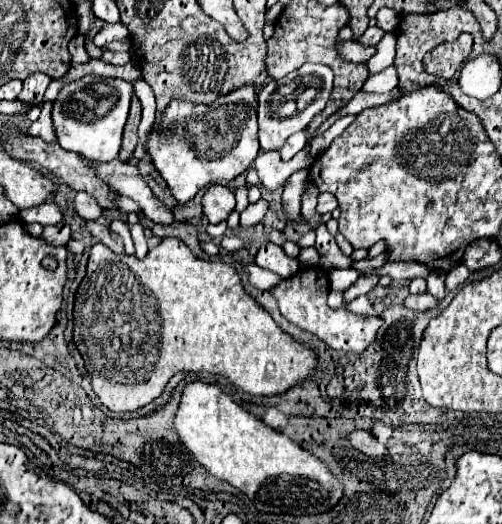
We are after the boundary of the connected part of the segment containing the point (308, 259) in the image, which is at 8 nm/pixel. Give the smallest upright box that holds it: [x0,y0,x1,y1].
[299,247,319,267]

